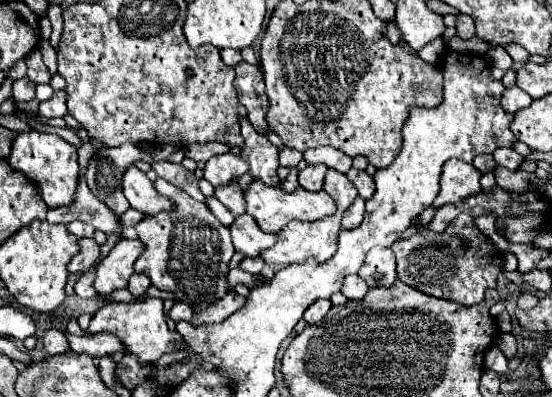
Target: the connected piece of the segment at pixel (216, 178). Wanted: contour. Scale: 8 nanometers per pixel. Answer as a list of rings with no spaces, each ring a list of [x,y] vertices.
[[[223,153],[223,155],[211,157],[205,163],[203,171],[205,171],[205,179],[213,187],[223,187],[223,185],[229,185],[231,181],[237,181],[243,173],[247,173],[249,165],[241,157],[235,157],[231,153]]]

